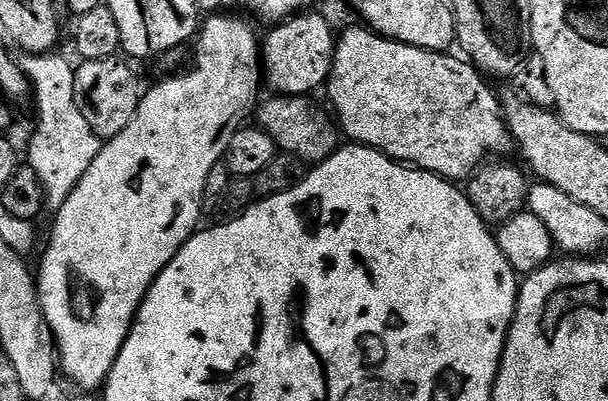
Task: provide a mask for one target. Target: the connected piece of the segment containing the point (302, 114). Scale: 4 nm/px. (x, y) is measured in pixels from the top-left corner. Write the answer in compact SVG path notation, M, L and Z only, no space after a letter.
M283 95L280 97L269 97L269 99L260 104L255 111L255 123L261 130L265 131L273 140L275 145L286 155L294 155L306 165L316 165L322 163L327 157L331 157L337 152L339 146L339 131L335 126L334 120L328 114L324 115L315 104L309 103L308 98L295 95Z

